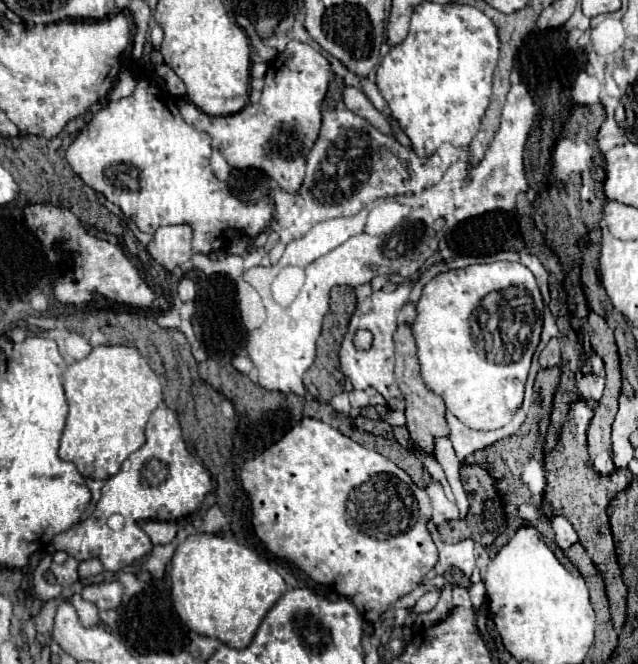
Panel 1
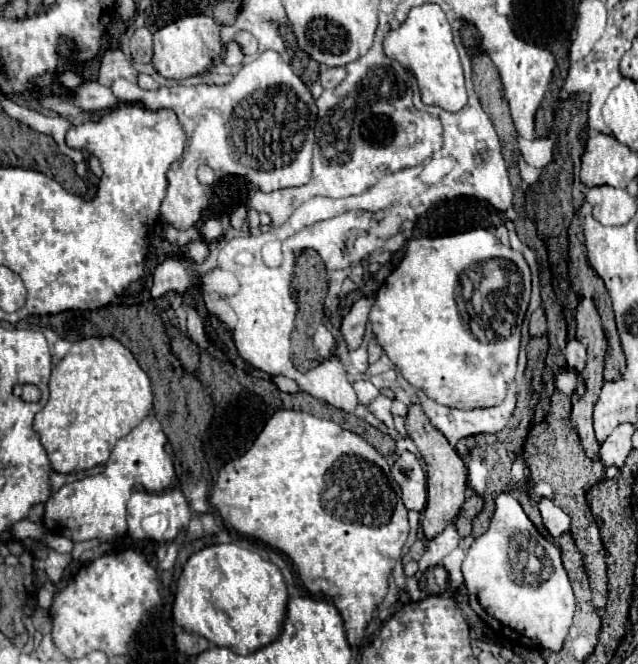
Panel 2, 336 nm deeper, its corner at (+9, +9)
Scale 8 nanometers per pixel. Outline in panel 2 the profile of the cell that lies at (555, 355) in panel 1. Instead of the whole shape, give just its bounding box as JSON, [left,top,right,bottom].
[529,309,547,337]

